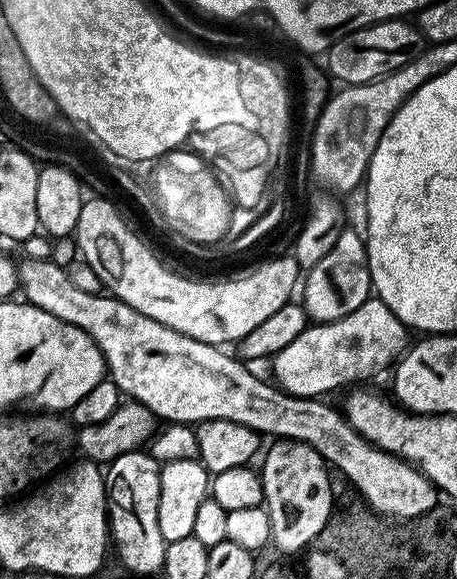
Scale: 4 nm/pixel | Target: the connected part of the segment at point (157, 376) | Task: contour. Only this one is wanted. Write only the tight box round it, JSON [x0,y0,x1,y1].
[17,257,439,520]

